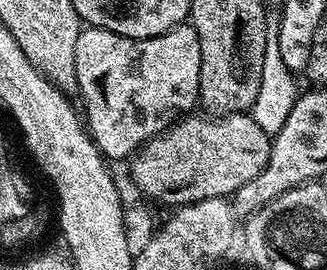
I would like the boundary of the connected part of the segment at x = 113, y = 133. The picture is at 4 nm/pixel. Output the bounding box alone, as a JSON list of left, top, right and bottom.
[74,24,202,160]

